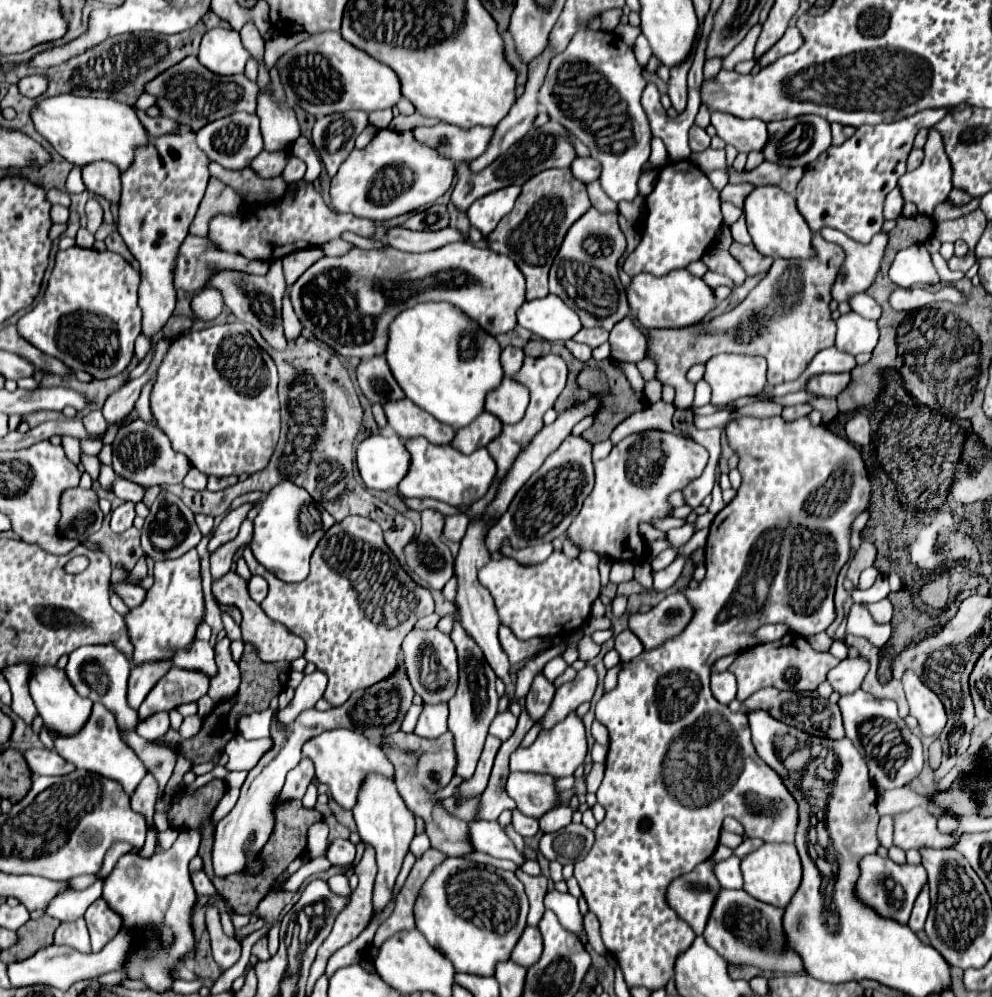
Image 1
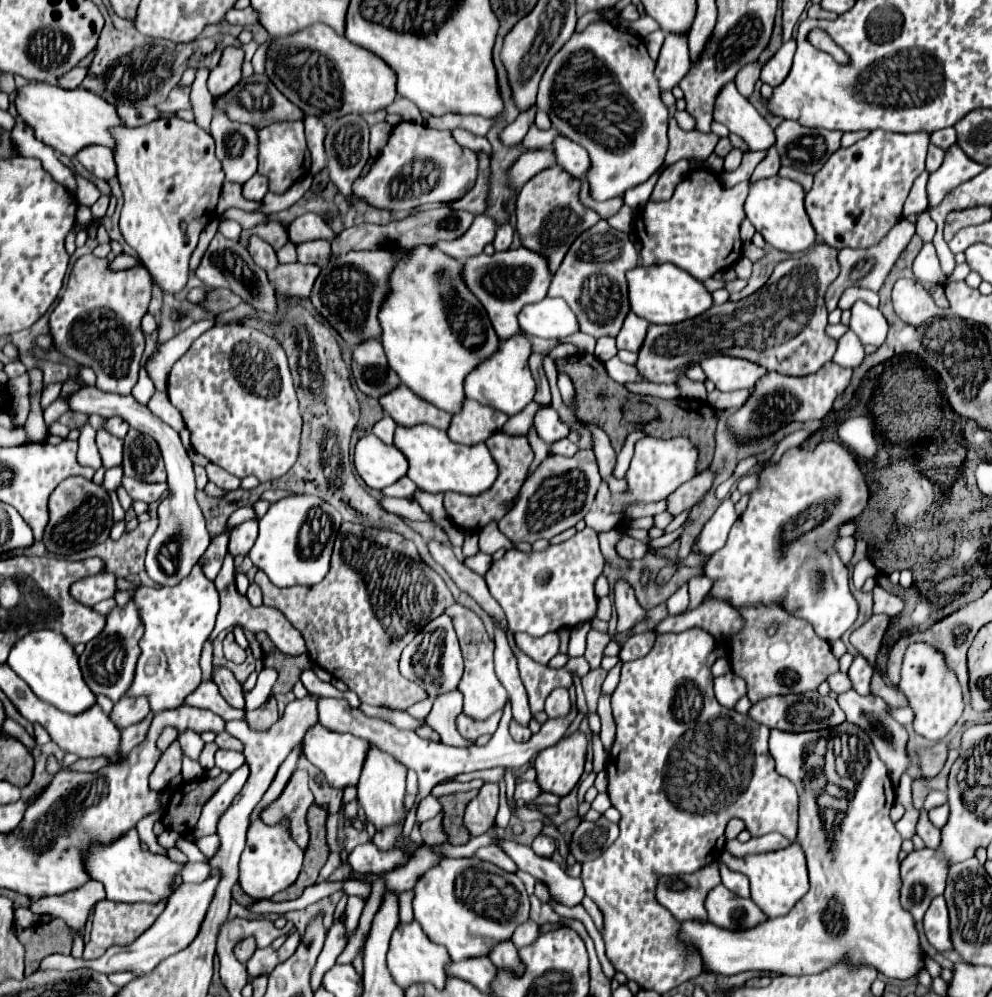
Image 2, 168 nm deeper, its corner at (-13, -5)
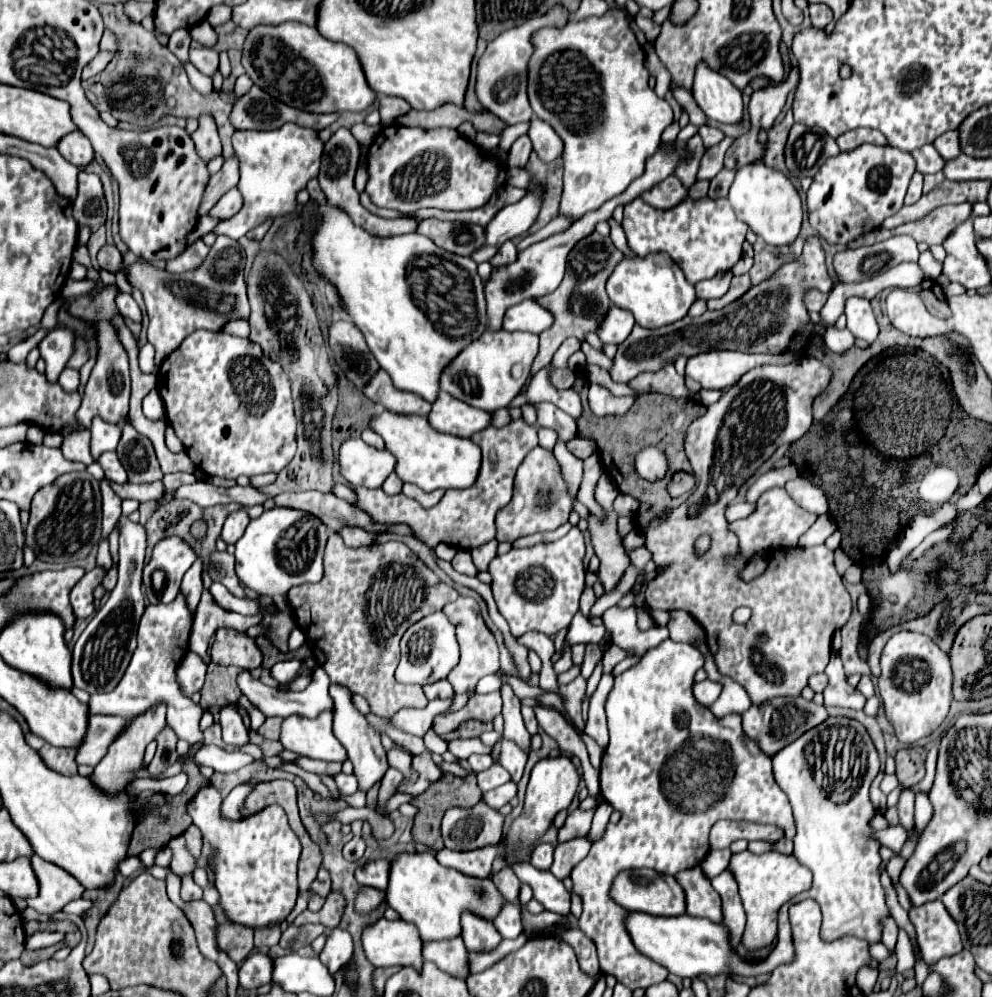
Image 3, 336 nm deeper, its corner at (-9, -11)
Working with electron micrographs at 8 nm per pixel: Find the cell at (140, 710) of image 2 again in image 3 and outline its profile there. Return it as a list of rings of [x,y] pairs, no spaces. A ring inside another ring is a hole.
[[[91,715],[85,743],[77,749],[77,763],[95,767],[105,757],[105,751],[109,751],[109,743],[113,743],[127,725],[129,721],[121,717]]]

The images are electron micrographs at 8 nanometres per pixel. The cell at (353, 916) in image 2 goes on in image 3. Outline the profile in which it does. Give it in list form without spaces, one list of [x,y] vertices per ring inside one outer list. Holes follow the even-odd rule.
[[[333,929],[327,938],[327,943],[319,955],[319,959],[327,965],[331,973],[337,973],[353,955],[353,939],[351,933]]]

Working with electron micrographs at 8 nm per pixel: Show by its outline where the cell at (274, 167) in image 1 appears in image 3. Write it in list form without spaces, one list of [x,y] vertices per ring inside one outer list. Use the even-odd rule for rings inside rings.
[[[231,189],[231,191],[227,191],[227,193],[219,199],[219,203],[211,209],[211,215],[213,215],[213,217],[221,217],[221,219],[229,219],[229,217],[233,217],[239,209],[241,209],[241,193],[239,193],[237,189]]]

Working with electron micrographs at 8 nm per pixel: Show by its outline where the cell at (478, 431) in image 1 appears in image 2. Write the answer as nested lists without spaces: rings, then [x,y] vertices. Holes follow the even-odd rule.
[[[467,399],[461,403],[461,409],[451,417],[447,435],[451,441],[461,445],[475,445],[485,441],[495,431],[503,429],[505,421],[509,417],[497,409],[489,409],[487,405],[481,405],[473,399]]]

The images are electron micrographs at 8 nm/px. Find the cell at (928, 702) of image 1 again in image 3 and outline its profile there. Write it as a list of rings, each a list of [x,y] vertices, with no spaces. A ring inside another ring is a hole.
[[[901,631],[893,635],[881,655],[879,695],[885,713],[901,743],[915,743],[941,727],[953,699],[953,673],[949,657],[925,635]]]

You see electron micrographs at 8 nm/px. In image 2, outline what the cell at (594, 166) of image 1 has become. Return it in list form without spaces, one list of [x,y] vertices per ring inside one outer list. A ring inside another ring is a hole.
[[[557,135],[551,143],[551,151],[553,151],[559,167],[563,167],[567,173],[571,173],[577,179],[583,177],[585,169],[589,167],[589,155],[585,153],[585,149],[581,145],[573,143],[565,135]]]

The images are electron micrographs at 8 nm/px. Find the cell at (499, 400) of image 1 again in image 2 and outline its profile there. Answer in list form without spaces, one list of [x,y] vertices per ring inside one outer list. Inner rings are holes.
[[[515,333],[509,339],[501,339],[497,351],[481,361],[467,377],[465,377],[465,395],[479,401],[481,405],[499,409],[507,415],[519,413],[527,403],[533,401],[535,381],[529,371],[529,357],[533,353],[531,339],[525,333]]]

